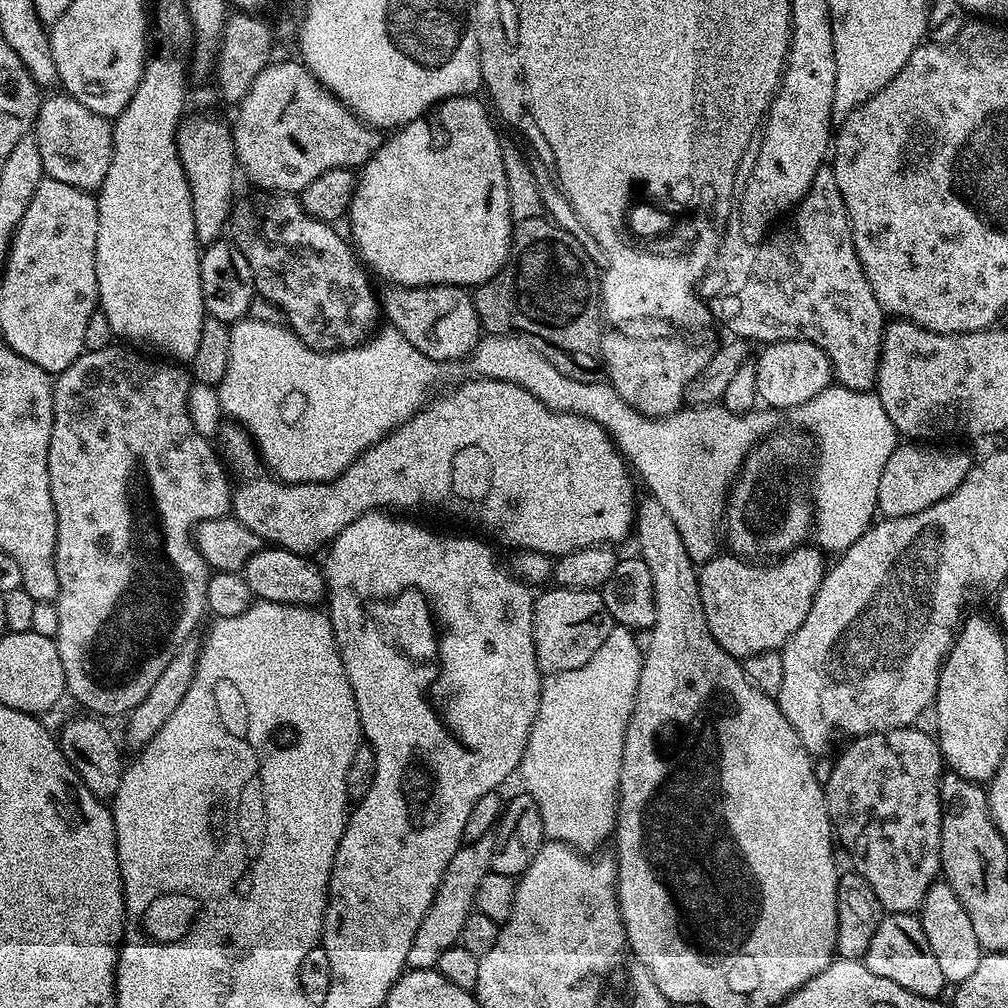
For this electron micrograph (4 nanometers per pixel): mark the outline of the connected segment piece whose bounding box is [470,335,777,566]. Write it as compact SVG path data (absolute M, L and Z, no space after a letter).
M485 335L478 343L476 343L476 350L470 357L470 363L477 377L486 380L505 380L511 384L517 384L522 386L530 394L534 394L534 398L538 398L546 405L547 408L552 409L553 412L569 412L570 414L578 414L579 416L585 416L590 418L594 422L598 422L598 426L602 426L608 431L609 436L616 444L616 449L620 451L620 455L624 457L625 464L629 469L638 477L640 475L639 483L645 484L648 487L647 491L658 502L662 502L662 506L666 510L666 514L670 514L670 522L674 522L674 526L678 526L678 534L682 534L682 542L686 546L686 554L690 554L690 558L697 565L704 565L708 560L711 560L713 556L717 555L719 546L722 544L722 525L726 515L726 505L728 502L728 494L732 487L732 481L740 475L740 468L744 464L745 458L748 453L752 451L754 445L763 440L765 436L769 435L773 431L772 428L776 424L777 413L772 410L763 410L764 412L758 412L759 410L751 410L748 412L732 412L730 409L721 406L719 403L709 404L707 406L684 406L681 407L679 412L670 414L669 416L643 416L638 410L634 410L634 406L630 406L626 402L622 402L622 398L618 394L618 390L614 390L612 385L605 382L603 379L597 378L594 382L578 382L574 378L570 378L566 374L562 374L562 370L558 370L550 362L546 362L546 358L542 358L542 354L538 354L538 350L534 350L531 340L524 339L523 336L490 336Z

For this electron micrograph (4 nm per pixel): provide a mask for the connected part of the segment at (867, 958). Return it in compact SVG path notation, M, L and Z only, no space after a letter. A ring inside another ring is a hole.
M894 912L881 919L878 930L874 930L870 950L866 950L863 962L870 970L874 970L874 974L890 978L890 982L898 982L898 986L919 996L936 998L946 988L944 975L938 961L934 959L934 950L930 950L930 942L926 942L926 934L919 919L906 912Z

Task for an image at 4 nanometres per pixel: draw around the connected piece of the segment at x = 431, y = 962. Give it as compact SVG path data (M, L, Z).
M489 834L461 843L460 849L450 858L446 870L442 874L442 882L434 894L434 902L430 902L430 910L426 910L426 918L422 918L422 926L418 926L418 934L414 934L414 942L410 946L407 967L435 968L438 958L446 954L458 943L462 934L462 926L468 915L474 911L478 885L486 874L492 871L494 858L494 835Z

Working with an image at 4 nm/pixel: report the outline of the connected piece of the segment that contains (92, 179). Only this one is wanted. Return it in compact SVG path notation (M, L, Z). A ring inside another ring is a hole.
M65 92L41 101L32 135L38 142L45 177L84 191L97 191L105 180L113 157L111 123Z

